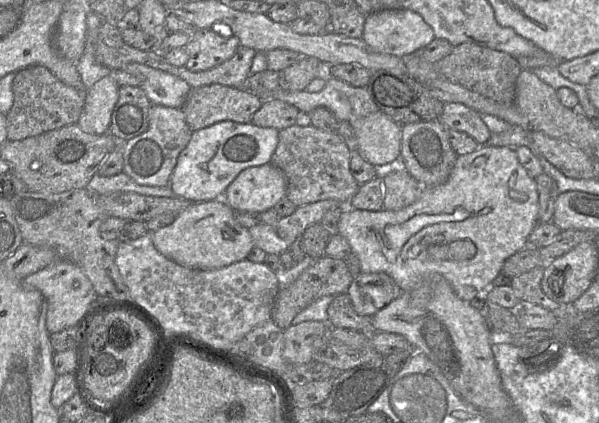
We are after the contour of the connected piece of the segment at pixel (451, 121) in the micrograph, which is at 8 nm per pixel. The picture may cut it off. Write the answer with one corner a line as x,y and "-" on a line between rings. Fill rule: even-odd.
444,103
440,121
447,129
465,132
477,143
486,145
491,136
488,126
480,113
462,103

